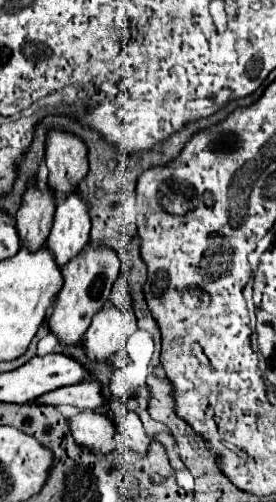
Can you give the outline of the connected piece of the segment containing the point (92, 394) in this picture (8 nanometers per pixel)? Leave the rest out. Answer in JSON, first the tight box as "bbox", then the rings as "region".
{"bbox":[37,380,107,410],"region":[[[89,380],[89,382],[81,382],[75,386],[63,386],[53,392],[47,392],[41,398],[37,398],[37,402],[53,404],[53,406],[69,404],[79,410],[95,410],[95,408],[107,404],[107,398],[101,392],[101,382]]]}

